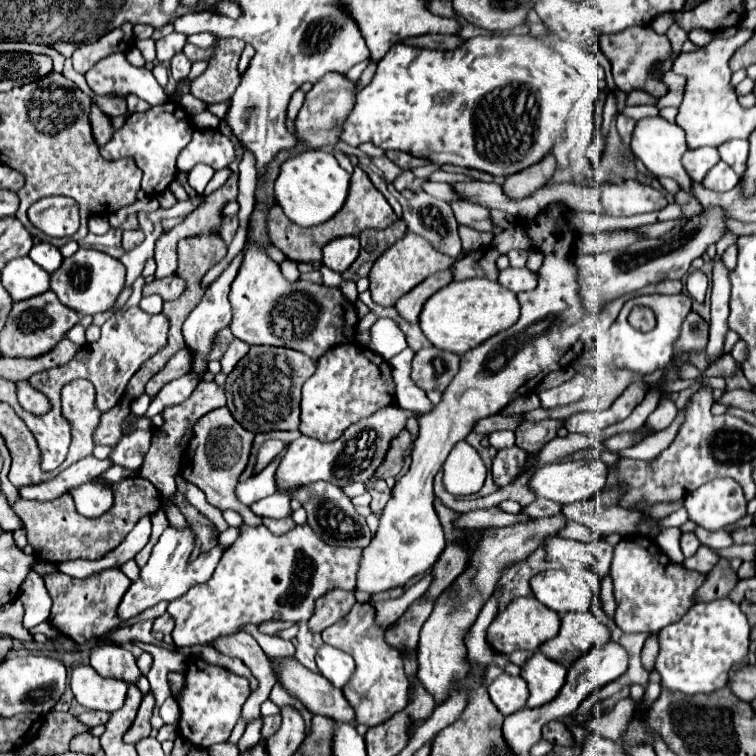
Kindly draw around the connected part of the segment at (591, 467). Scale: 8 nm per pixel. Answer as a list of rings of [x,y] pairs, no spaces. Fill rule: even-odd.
[[[600,458],[568,460],[568,462],[554,462],[538,468],[532,474],[528,488],[540,498],[556,500],[560,504],[570,504],[570,502],[588,500],[590,496],[594,496],[598,490],[604,488],[604,480],[606,480],[606,464]]]

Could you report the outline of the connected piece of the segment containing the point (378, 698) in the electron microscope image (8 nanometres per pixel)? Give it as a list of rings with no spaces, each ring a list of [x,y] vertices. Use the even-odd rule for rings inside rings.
[[[354,604],[344,618],[322,632],[322,640],[354,656],[356,672],[342,690],[356,712],[356,724],[378,726],[408,704],[408,678],[400,652],[384,642],[384,630],[374,626],[374,608],[370,604]]]

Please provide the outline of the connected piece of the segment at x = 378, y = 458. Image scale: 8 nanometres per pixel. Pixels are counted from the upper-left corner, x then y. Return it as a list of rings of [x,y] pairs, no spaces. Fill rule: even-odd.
[[[380,408],[374,414],[362,418],[360,422],[352,424],[338,440],[334,442],[320,442],[310,436],[300,436],[294,440],[286,454],[282,456],[282,462],[276,470],[276,484],[282,486],[284,490],[294,488],[294,486],[304,486],[316,480],[326,480],[336,486],[346,486],[350,482],[366,482],[378,466],[384,462],[390,442],[398,438],[398,434],[404,428],[404,422],[408,416],[416,416],[416,412],[402,410],[402,408]],[[360,440],[360,446],[358,446]]]

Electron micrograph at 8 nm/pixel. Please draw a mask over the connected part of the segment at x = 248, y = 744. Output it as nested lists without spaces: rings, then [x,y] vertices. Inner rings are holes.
[[[258,716],[256,720],[252,720],[250,724],[248,724],[248,728],[246,728],[246,732],[244,732],[244,736],[240,738],[240,742],[238,742],[238,748],[240,748],[240,752],[244,752],[244,750],[248,750],[248,748],[252,748],[254,744],[258,744],[260,740],[262,740],[262,716]]]

